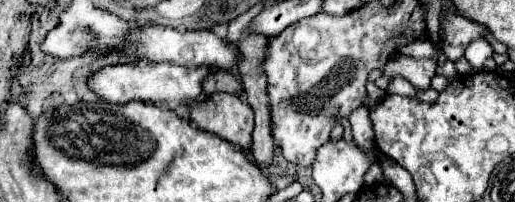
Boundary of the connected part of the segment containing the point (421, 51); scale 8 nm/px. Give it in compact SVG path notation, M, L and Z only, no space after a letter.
M415 40L409 42L407 46L401 46L399 54L411 56L411 58L437 58L437 50L429 40Z

